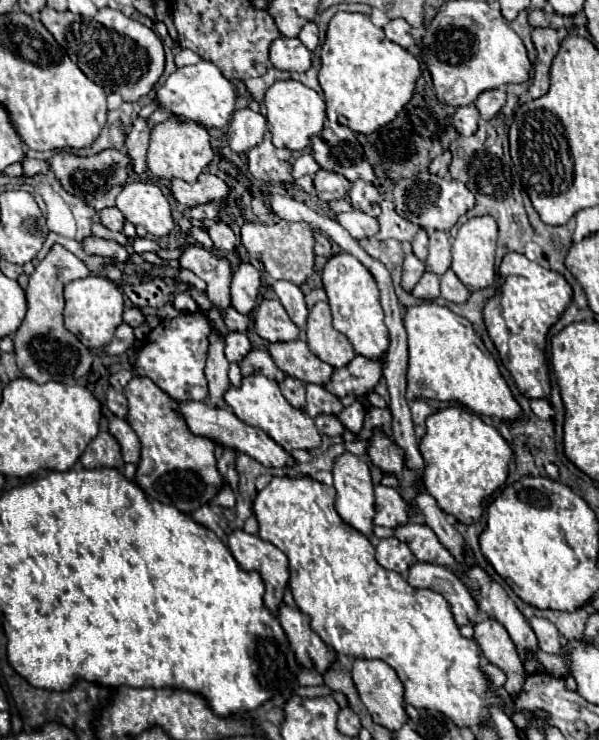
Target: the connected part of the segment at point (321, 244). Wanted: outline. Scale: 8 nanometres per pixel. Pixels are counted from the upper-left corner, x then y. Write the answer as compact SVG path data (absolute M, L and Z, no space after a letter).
M316 231L316 255L320 255L320 257L330 257L330 249L332 249L332 245L330 245L330 239L326 237L326 235L322 235L320 231Z

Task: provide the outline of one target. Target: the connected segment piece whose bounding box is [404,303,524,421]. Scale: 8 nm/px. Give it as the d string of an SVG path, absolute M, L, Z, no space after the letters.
M422 303L408 307L404 315L404 327L408 331L408 391L406 399L438 399L458 401L472 413L498 417L504 421L522 419L522 407L512 397L500 369L476 335L472 323L446 307L436 303Z

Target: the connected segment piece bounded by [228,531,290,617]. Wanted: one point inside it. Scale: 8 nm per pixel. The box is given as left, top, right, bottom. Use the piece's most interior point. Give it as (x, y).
(253, 554)

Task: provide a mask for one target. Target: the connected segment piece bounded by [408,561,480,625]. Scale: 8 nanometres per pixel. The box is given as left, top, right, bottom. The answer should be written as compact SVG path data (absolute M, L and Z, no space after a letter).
M416 561L410 567L410 577L408 583L412 587L426 587L436 593L440 593L452 609L454 621L458 625L472 625L480 619L478 615L478 603L474 597L468 593L466 585L458 575L454 575L450 569L440 567L440 565L426 565Z

